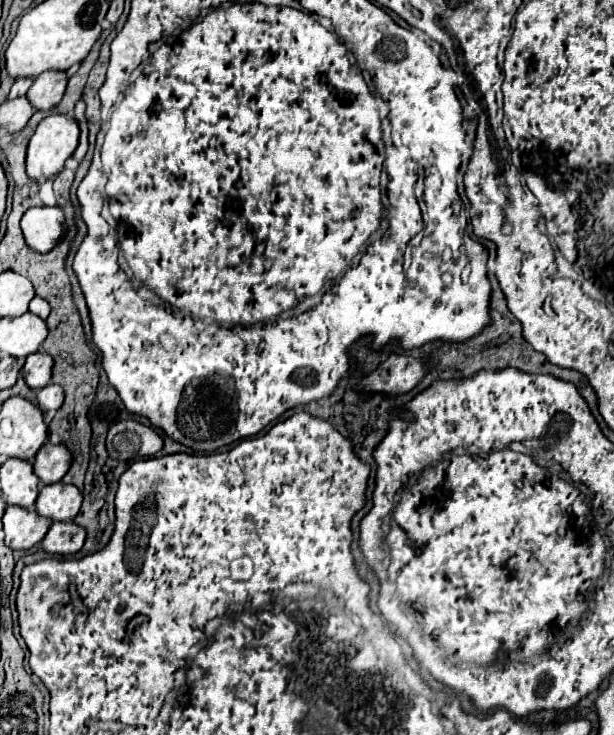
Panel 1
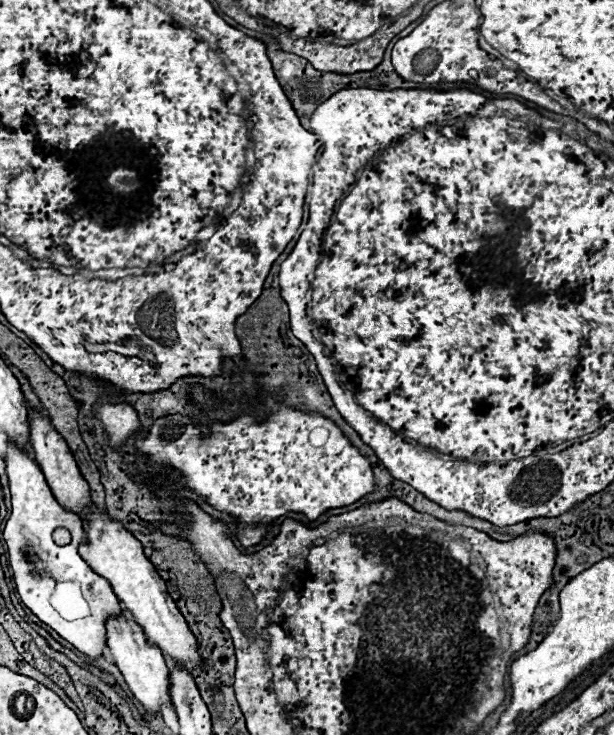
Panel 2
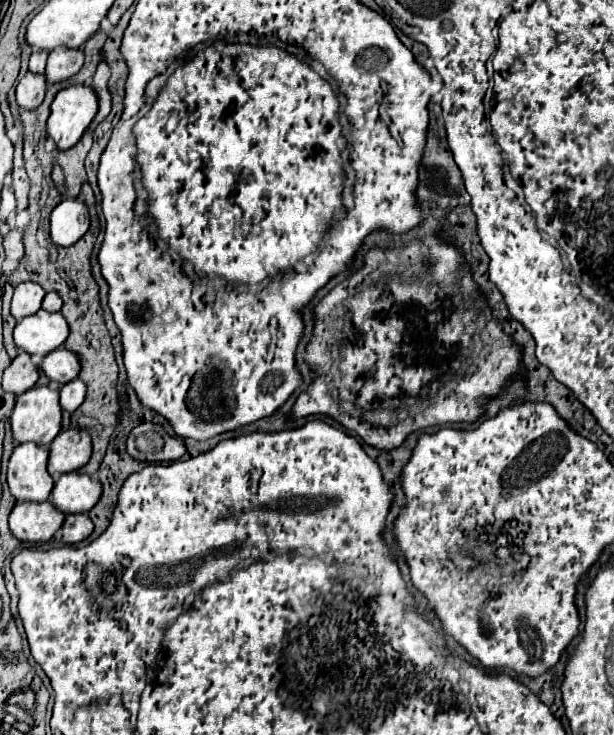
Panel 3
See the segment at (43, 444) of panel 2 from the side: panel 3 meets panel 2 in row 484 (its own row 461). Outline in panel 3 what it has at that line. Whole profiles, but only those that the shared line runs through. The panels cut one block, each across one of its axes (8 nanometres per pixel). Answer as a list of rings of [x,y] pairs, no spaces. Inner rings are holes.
[[[64,430],[50,444],[48,472],[56,480],[58,476],[82,468],[92,454],[92,438],[84,430]]]

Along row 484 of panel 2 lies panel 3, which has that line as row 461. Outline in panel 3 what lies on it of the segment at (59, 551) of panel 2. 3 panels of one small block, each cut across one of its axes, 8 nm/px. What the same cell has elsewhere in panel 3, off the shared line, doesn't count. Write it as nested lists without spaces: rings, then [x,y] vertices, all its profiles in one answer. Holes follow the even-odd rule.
[[[18,444],[10,456],[10,464],[8,464],[8,486],[12,496],[18,502],[30,500],[30,502],[44,502],[48,500],[52,488],[54,488],[54,480],[46,470],[48,464],[48,448],[40,448],[40,444]]]

